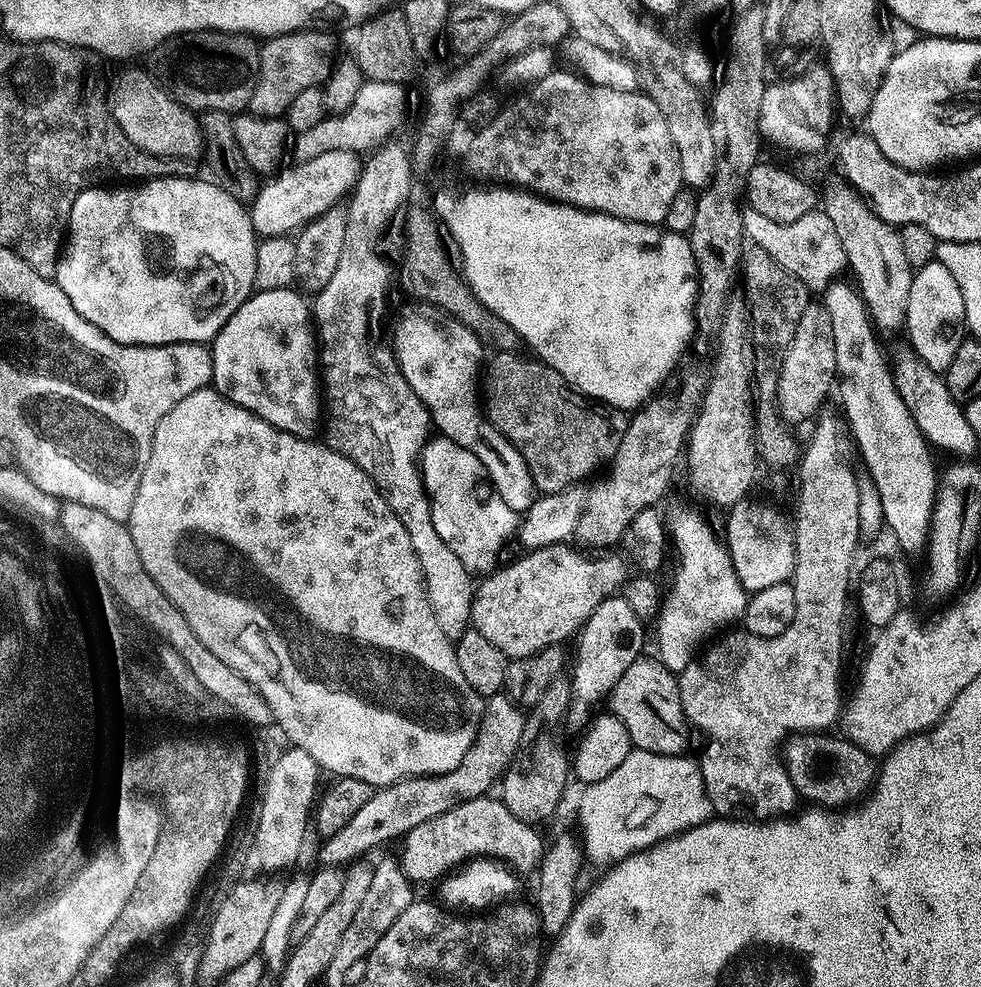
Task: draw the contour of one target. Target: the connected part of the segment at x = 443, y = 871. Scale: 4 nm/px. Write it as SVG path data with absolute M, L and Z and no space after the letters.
M485 794L474 800L464 801L410 829L403 837L404 854L400 856L405 875L412 882L439 881L477 858L491 858L517 873L528 872L531 868L532 871L539 869L546 840L536 833L537 829L533 825L510 814L503 799L491 800L490 797L491 795Z

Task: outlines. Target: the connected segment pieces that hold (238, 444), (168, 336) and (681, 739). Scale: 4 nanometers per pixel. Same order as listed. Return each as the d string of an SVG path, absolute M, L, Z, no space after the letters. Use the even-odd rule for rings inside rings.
M215 387L200 388L194 394L186 394L186 398L182 398L182 402L178 402L174 410L170 410L170 414L166 414L154 430L150 462L146 462L146 470L142 470L142 482L138 482L138 494L134 494L134 506L130 510L130 518L126 521L130 534L134 538L134 546L138 546L138 558L142 558L142 566L150 574L150 578L154 578L154 582L172 599L174 606L182 610L184 620L190 622L194 634L202 638L202 646L206 650L211 650L222 662L226 662L227 666L230 666L246 682L256 688L272 711L273 721L277 725L280 723L281 730L292 739L291 743L304 750L317 769L325 768L326 771L333 772L332 776L336 778L342 776L358 778L372 785L376 790L408 777L438 776L443 772L452 771L462 762L463 755L470 750L471 742L475 740L475 734L479 730L480 719L484 712L485 697L477 694L474 686L466 682L466 677L463 676L462 669L458 666L455 643L450 638L446 638L446 634L442 634L438 626L438 618L434 618L434 610L428 601L428 591L424 589L422 566L418 562L418 554L414 554L414 546L410 542L410 534L406 534L406 526L402 526L398 514L394 514L386 498L376 489L374 481L355 462L346 458L341 452L329 448L327 443L317 440L303 440L296 432L278 430L273 424L258 418L250 410L227 400L222 393L216 391Z
M177 174L174 176L167 176L161 180L150 180L141 183L139 186L116 186L113 192L107 192L107 187L93 186L86 189L82 194L78 194L78 198L74 198L74 206L70 210L70 218L68 219L68 231L66 233L66 243L62 248L62 255L59 260L56 261L56 275L54 277L55 284L60 287L62 294L66 298L70 298L70 306L74 306L74 310L78 310L78 314L82 314L82 318L86 318L86 322L90 322L94 326L98 326L98 330L102 330L108 335L111 340L117 340L119 344L204 344L211 341L216 335L219 334L220 328L223 326L230 317L238 310L238 306L242 306L244 301L254 292L254 258L256 257L256 245L258 243L258 237L254 226L252 225L252 217L249 209L244 208L235 200L234 197L228 193L227 187L221 186L216 182L209 182L204 180L187 180L183 174Z
M659 659L635 660L630 670L626 670L626 674L622 674L622 678L618 678L618 682L613 686L611 700L614 713L629 731L633 749L663 756L682 756L689 751L690 725L682 710L680 685L677 677L665 664L661 664Z

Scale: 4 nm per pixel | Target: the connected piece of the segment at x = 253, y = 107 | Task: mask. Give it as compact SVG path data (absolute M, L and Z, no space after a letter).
M301 30L263 41L260 50L260 76L254 86L248 108L254 116L283 117L288 104L302 94L302 90L323 85L333 70L327 60L332 56L332 40L324 30Z

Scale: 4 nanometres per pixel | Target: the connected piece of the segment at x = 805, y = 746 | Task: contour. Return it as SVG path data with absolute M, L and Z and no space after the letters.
M801 730L789 735L782 744L784 769L796 788L797 797L804 796L816 806L835 809L848 806L869 791L878 771L867 752L839 735L828 736L824 730Z

